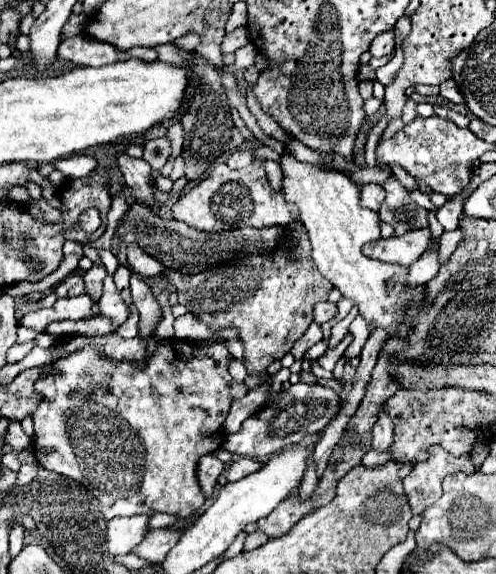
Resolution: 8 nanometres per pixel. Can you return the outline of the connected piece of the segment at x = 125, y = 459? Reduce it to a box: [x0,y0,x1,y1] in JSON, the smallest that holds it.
[34,339,248,519]

